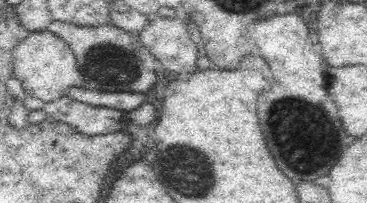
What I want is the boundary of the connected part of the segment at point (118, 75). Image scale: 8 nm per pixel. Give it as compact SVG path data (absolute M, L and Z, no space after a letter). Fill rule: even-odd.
M54 21L46 28L46 31L55 34L72 51L78 70L84 81L85 87L100 92L128 92L147 93L157 81L157 70L154 69L155 58L139 42L133 33L125 32L112 23L101 26L78 26L72 23Z

